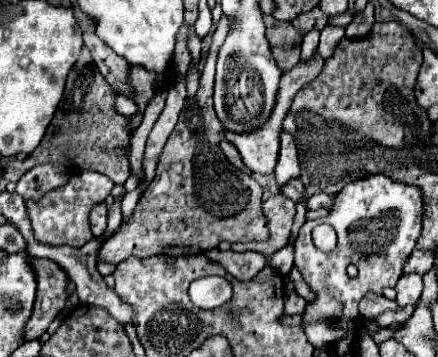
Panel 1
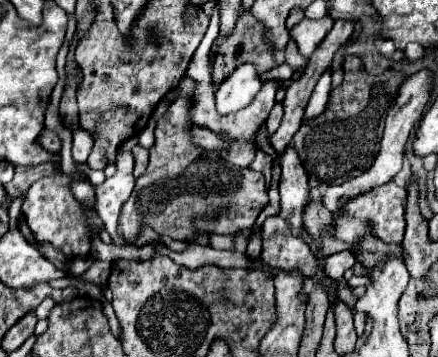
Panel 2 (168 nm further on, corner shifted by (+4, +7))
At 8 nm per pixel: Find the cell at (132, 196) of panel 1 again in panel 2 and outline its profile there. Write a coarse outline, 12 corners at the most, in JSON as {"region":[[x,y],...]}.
{"region":[[140,145],[132,149],[136,165],[134,177],[140,177],[148,165],[148,151]]}

